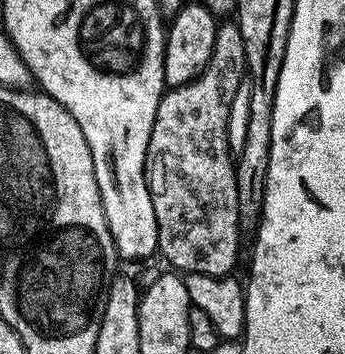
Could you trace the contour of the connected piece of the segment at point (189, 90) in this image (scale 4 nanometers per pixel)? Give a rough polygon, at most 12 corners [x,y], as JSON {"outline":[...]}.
{"outline":[[240,24],[165,90],[144,176],[159,254],[231,276],[242,220],[227,118]]}

